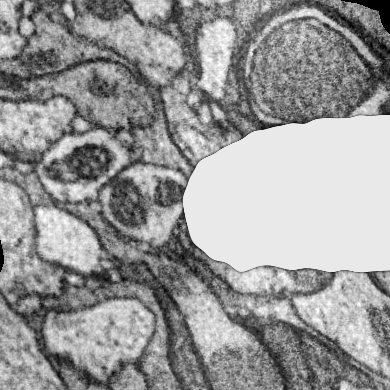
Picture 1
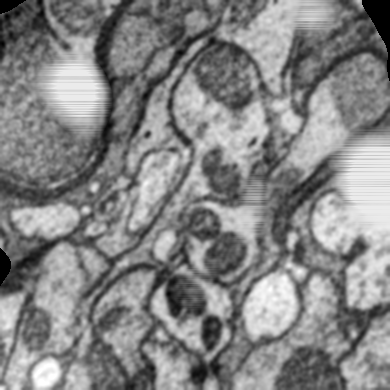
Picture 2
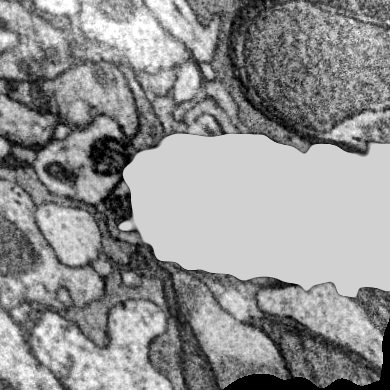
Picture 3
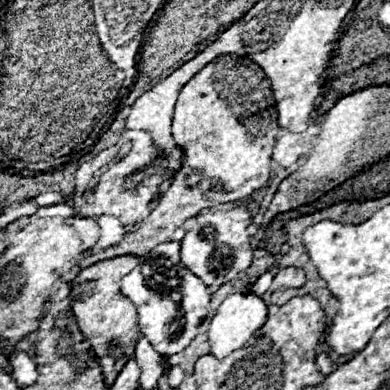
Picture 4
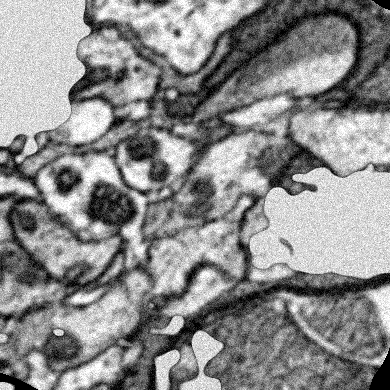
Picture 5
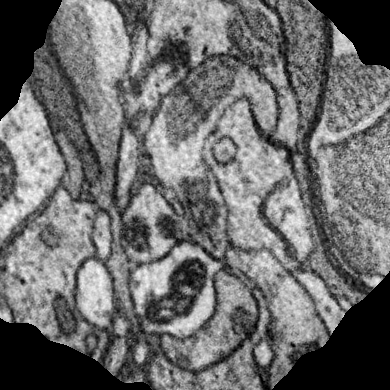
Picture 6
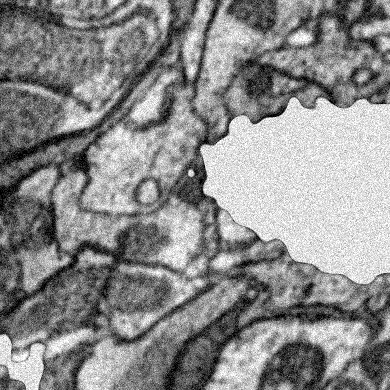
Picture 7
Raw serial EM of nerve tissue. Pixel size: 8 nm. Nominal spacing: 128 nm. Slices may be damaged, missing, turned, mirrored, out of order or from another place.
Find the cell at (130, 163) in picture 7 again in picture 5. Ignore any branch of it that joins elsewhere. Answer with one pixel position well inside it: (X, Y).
(173, 260)

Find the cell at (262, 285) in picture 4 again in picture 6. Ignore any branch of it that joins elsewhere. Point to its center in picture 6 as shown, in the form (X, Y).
(101, 236)

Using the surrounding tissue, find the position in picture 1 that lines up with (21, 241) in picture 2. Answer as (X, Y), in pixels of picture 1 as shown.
(198, 15)

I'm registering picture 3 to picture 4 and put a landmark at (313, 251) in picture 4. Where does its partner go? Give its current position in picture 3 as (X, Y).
(131, 309)

